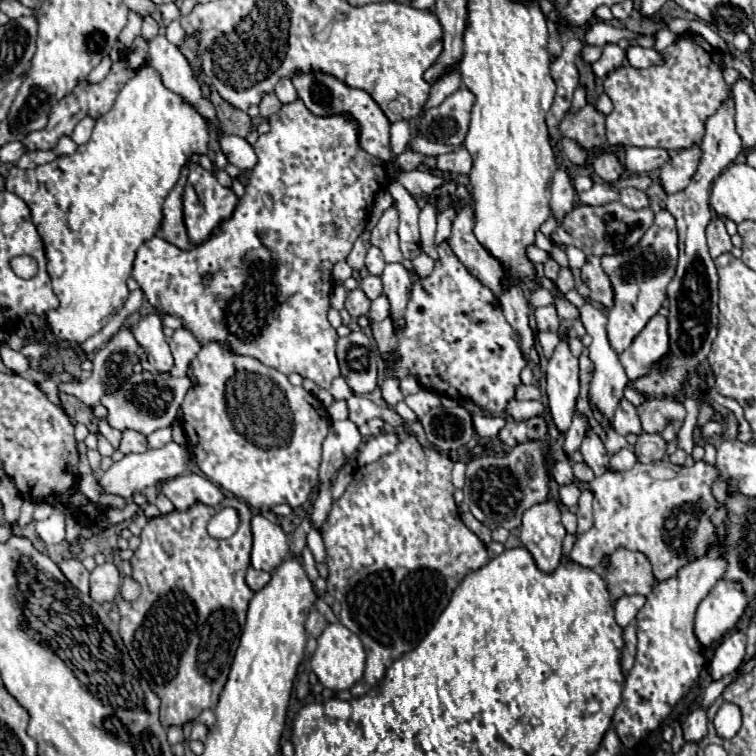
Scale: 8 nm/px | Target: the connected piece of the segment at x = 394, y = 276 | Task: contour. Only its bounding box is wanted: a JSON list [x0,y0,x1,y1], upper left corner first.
[382,263,412,325]

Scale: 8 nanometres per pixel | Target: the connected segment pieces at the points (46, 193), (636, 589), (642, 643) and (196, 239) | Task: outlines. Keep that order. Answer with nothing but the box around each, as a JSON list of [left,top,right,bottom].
[[6,65,208,343],[602,549,654,599],[614,545,726,747],[182,163,238,245]]

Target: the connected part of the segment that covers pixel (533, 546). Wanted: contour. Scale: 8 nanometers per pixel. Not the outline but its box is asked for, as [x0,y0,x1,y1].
[520,499,564,573]

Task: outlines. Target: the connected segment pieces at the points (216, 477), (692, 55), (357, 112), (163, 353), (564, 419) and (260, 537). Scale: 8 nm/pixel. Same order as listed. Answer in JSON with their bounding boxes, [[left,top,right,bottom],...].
[[182,341,330,513],[606,33,730,151],[292,73,390,161],[132,315,174,373],[546,335,578,433],[250,513,288,571]]

